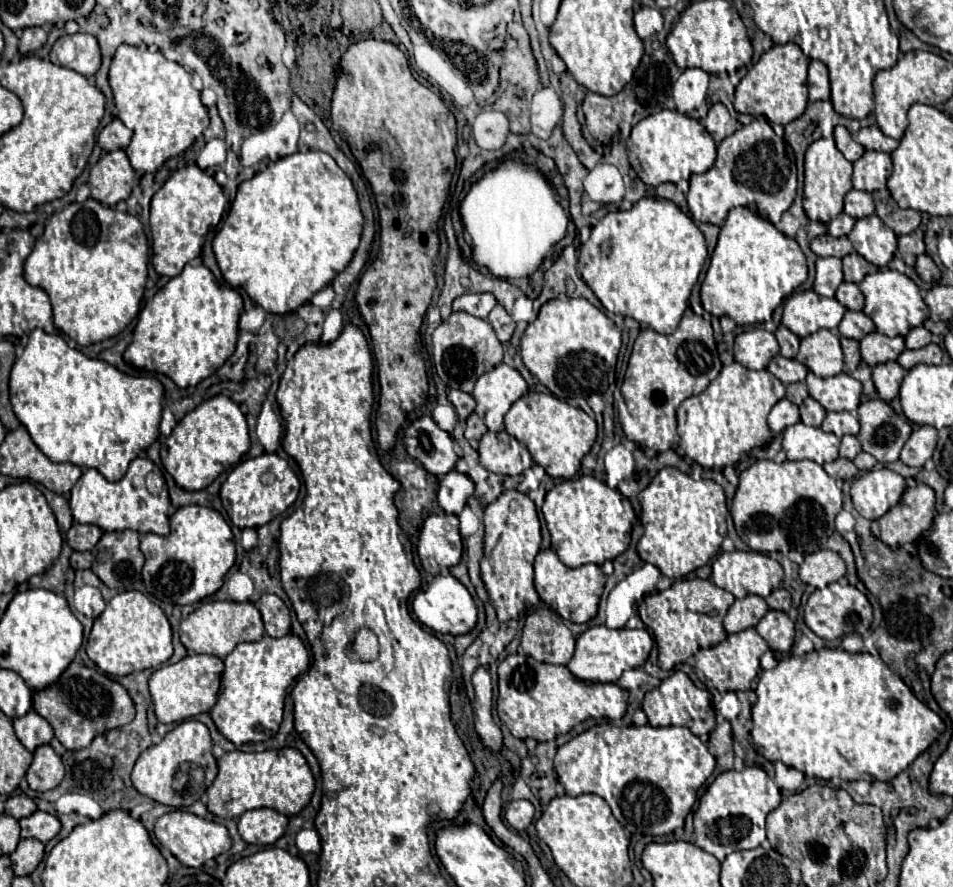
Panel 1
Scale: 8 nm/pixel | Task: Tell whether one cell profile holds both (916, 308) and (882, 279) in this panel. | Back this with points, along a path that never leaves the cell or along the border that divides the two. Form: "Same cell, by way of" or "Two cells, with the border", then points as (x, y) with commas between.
Same cell, by way of (895, 294)

